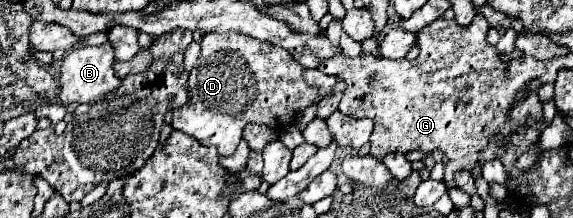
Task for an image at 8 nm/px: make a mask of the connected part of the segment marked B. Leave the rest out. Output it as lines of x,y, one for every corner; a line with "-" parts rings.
103,44
103,46
81,46
71,50
63,64
61,64
61,72
59,72
59,100
63,106
69,106
71,102
83,104
83,102
93,102
109,92
113,92
121,80
115,76
113,72
113,48
111,44

